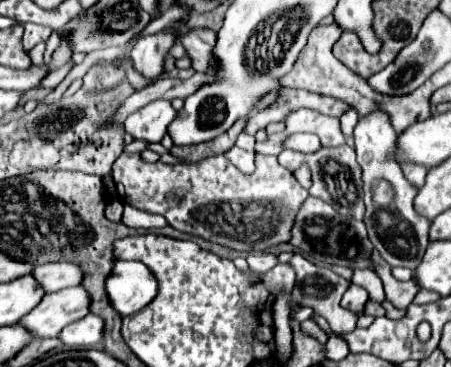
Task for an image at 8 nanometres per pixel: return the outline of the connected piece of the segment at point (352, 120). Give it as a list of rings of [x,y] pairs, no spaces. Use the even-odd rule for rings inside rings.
[[[354,109],[348,110],[340,117],[341,130],[346,137],[348,144],[353,146],[353,131],[358,122],[358,114]]]

